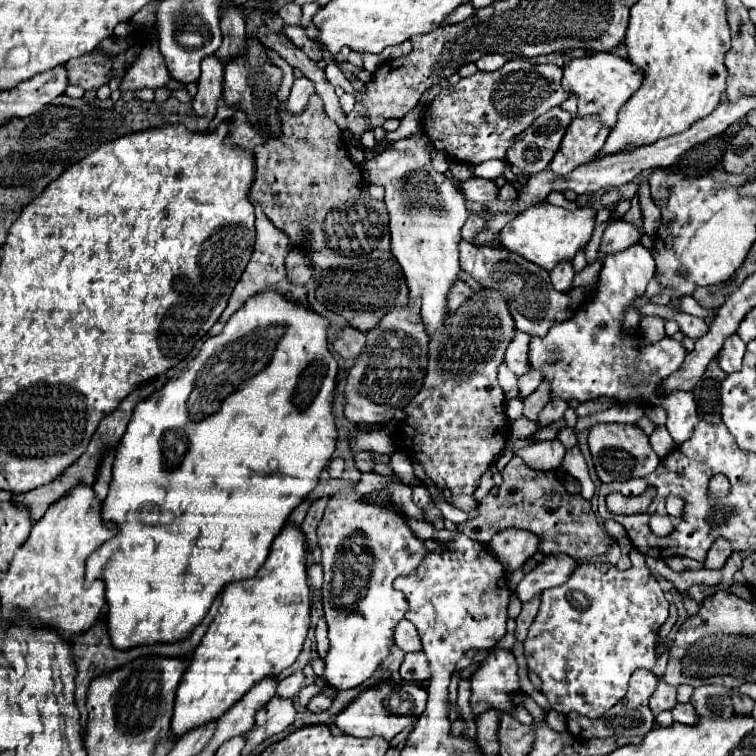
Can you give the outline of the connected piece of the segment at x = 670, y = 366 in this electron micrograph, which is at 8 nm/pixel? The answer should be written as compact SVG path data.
M640 243L632 245L624 253L606 257L594 297L578 307L570 319L556 321L544 337L532 335L528 363L532 371L540 371L544 375L542 381L550 385L552 399L576 399L584 403L598 397L610 397L620 403L662 407L668 415L666 429L670 431L676 445L680 445L692 437L694 427L700 421L696 401L690 391L660 393L660 385L680 369L688 351L672 337L650 343L640 333L630 335L624 331L626 309L644 295L646 285L654 273L654 257Z

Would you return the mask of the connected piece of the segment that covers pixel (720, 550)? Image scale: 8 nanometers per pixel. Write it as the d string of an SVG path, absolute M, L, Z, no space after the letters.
M716 539L714 545L708 551L704 567L708 567L708 569L720 569L724 565L724 561L730 557L730 553L732 553L732 545L726 539Z

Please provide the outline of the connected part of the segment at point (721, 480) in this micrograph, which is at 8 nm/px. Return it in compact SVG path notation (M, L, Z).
M714 475L714 477L710 479L710 489L708 489L708 493L710 493L714 499L726 497L728 491L730 491L730 483L726 481L724 475Z

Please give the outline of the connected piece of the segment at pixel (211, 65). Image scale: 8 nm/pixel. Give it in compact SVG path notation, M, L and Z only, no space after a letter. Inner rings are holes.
M210 55L202 61L202 75L198 79L198 93L192 101L192 107L194 107L196 115L200 117L200 121L210 123L216 115L216 103L222 93L222 81L224 81L222 69L224 69L224 63L216 55Z

